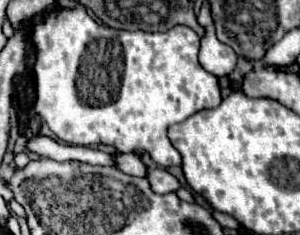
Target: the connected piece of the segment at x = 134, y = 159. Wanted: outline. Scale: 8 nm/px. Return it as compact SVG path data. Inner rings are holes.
M122 153L122 155L114 155L118 169L122 169L128 175L136 175L136 177L146 177L148 167L144 165L144 161L140 159L140 155L136 153Z

